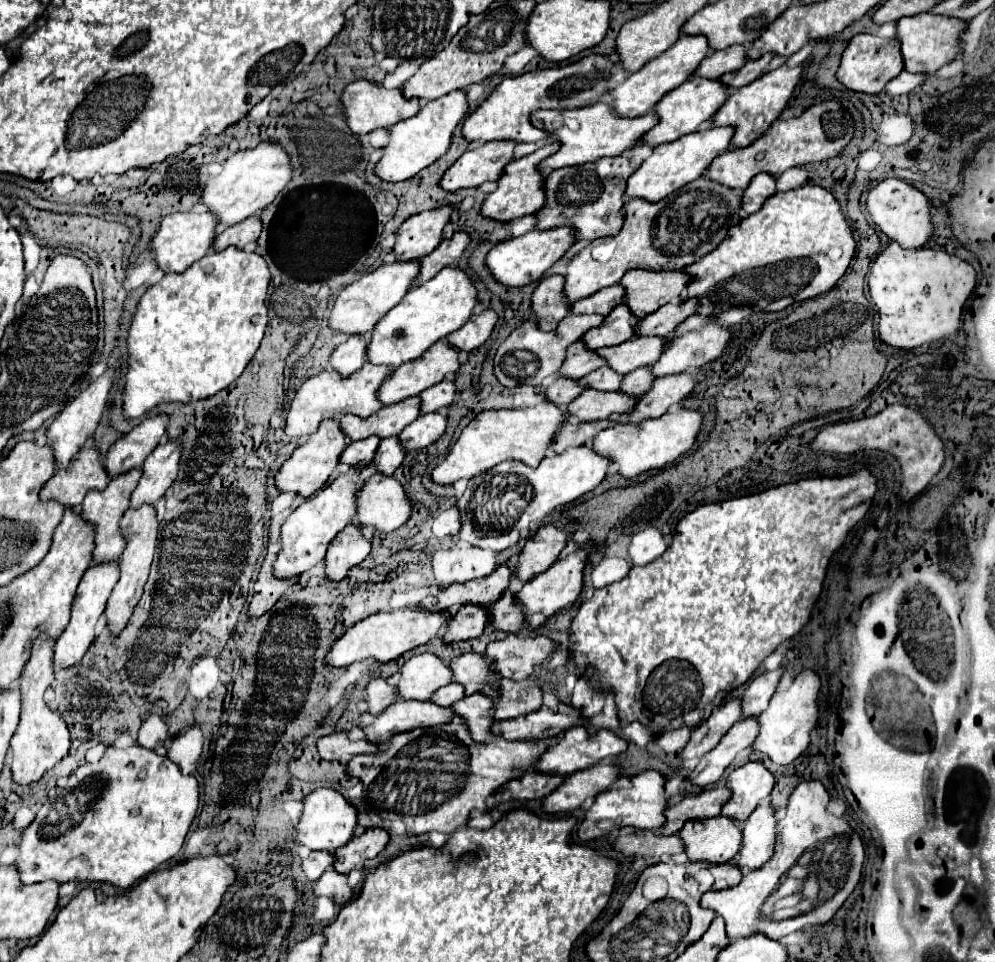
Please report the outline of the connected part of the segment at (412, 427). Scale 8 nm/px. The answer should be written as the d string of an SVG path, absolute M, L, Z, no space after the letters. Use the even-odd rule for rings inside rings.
M431 412L431 414L421 414L419 420L411 422L407 428L403 428L403 432L397 436L401 446L405 448L405 452L413 452L413 450L421 450L429 444L433 444L447 426L447 416L439 414L439 412Z

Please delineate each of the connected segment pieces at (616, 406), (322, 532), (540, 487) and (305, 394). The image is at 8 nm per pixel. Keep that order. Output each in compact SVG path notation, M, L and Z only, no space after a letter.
M585 390L573 402L567 404L567 420L577 422L593 422L609 418L611 414L629 412L635 406L635 396L627 396L621 392L599 392Z
M347 470L345 474L341 474L337 480L333 480L331 484L327 484L325 488L321 488L315 496L307 498L281 526L281 550L277 554L277 560L273 564L273 576L275 578L293 578L299 576L303 572L307 572L309 568L313 568L315 564L319 564L327 552L327 544L351 522L351 518L355 516L355 496L357 496L357 488L363 484L363 480L359 480L359 470Z
M581 446L581 448L567 448L561 454L549 452L535 470L527 468L521 462L515 462L511 472L517 476L523 476L533 488L533 498L531 498L531 504L527 506L527 514L531 514L535 518L545 518L551 510L573 504L577 498L581 498L583 494L591 492L597 484L601 484L609 466L611 466L611 462L607 458L595 454L589 446Z
M365 364L361 370L357 370L349 378L337 376L335 370L321 372L317 376L311 376L309 380L303 382L303 386L297 390L289 410L287 410L287 420L285 420L285 434L291 438L305 438L315 428L319 426L321 420L325 418L337 418L341 414L355 414L359 418L367 418L375 414L377 410L383 408L383 404L377 400L377 390L379 384L391 374L387 366L375 366L375 364Z

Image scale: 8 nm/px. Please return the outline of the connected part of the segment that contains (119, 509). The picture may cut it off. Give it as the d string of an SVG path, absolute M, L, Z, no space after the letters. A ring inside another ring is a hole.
M129 470L117 478L113 478L105 490L95 490L95 492L87 492L83 504L81 504L81 516L85 522L91 522L95 526L95 548L93 548L93 564L105 564L105 562L115 562L119 560L123 548L125 548L125 540L119 532L119 520L125 514L125 510L129 508L129 498L131 492L135 490L135 484L139 482L141 470Z

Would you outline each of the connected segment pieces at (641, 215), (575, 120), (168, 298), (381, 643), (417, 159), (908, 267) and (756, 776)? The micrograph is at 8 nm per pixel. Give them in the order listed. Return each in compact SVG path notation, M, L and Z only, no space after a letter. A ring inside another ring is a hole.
M697 178L687 186L675 190L661 202L647 200L627 200L623 206L623 228L613 238L615 250L607 262L593 258L591 250L597 242L583 248L571 258L565 272L563 296L573 304L575 300L587 298L601 288L617 284L623 274L631 268L651 268L651 270L681 270L687 264L693 264L725 238L727 228L737 224L741 196L737 190L725 188L713 180Z
M595 102L581 108L571 108L571 110L535 110L531 114L531 124L535 128L545 130L551 138L555 138L561 144L557 154L551 154L539 162L539 170L541 172L557 170L565 166L595 162L597 158L603 158L603 156L619 156L627 148L637 144L639 138L655 126L655 122L657 122L655 114L647 114L639 118L619 118L615 116L615 112L611 112L611 106L603 102Z
M227 248L211 252L197 260L181 274L165 274L161 282L151 286L131 316L127 328L127 374L123 386L123 416L139 418L163 402L193 402L203 400L235 382L253 354L257 352L269 322L265 296L271 282L269 268L255 252Z
M401 608L395 612L381 612L381 614L373 614L369 618L363 618L361 622L349 626L345 630L343 636L339 636L327 656L325 656L325 664L341 668L341 666L349 666L353 662L361 662L367 658L373 658L375 662L391 662L397 656L413 650L415 646L427 644L431 638L435 638L435 634L439 634L439 630L447 624L449 616L447 610L443 612L423 612L421 608Z
M455 90L443 98L431 100L425 104L419 114L415 114L409 120L401 120L399 124L389 128L389 142L383 148L383 156L375 164L375 176L379 176L385 182L401 182L417 172L421 172L427 164L433 164L437 158L441 158L451 142L451 134L455 126L469 114L467 96L463 90Z
M899 244L885 246L869 272L869 296L879 312L879 342L911 350L921 344L955 336L967 296L975 288L975 270L965 260L941 250L905 250Z
M747 762L727 776L725 786L731 790L731 798L723 804L721 816L741 824L771 794L775 778L761 762Z

